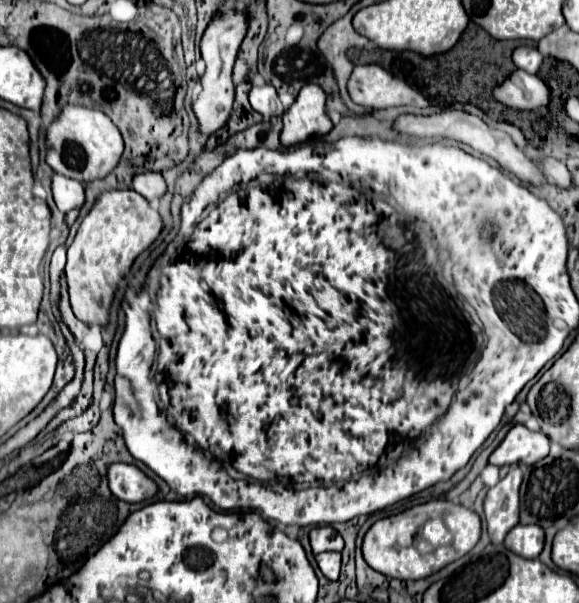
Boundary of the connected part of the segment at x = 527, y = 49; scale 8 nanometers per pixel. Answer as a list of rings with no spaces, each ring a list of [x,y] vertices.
[[[518,46],[512,54],[512,60],[514,60],[516,68],[526,70],[530,74],[538,74],[538,68],[542,64],[542,54],[532,46]]]

